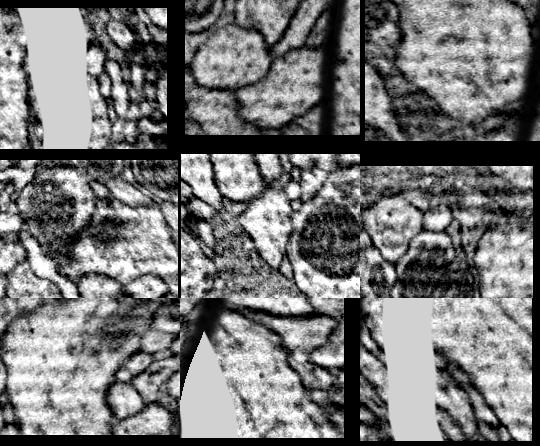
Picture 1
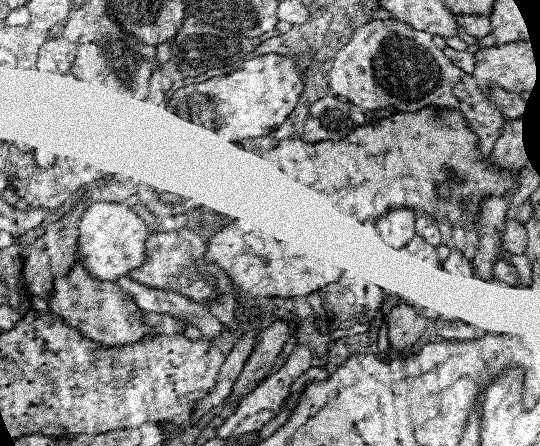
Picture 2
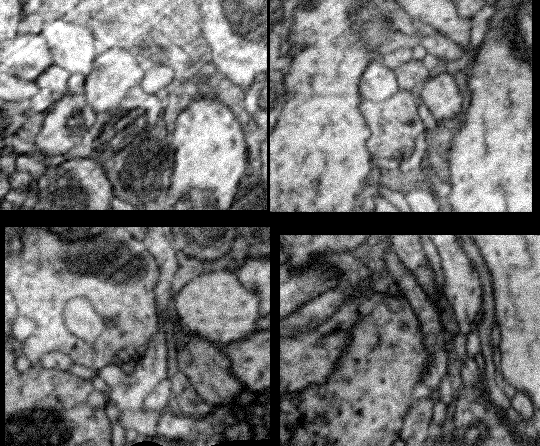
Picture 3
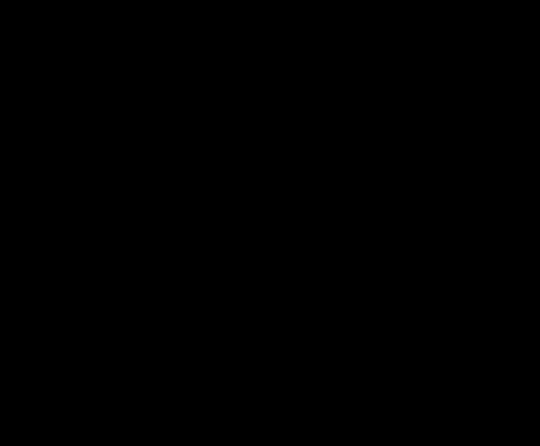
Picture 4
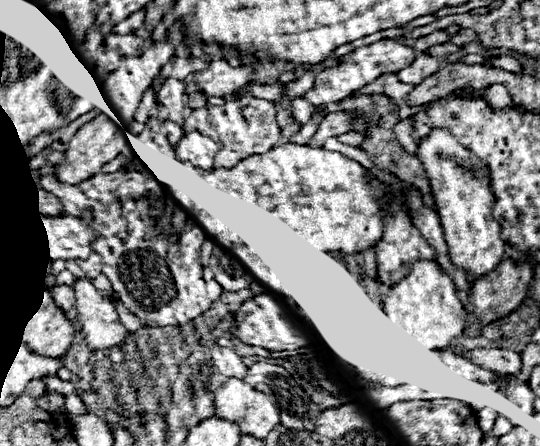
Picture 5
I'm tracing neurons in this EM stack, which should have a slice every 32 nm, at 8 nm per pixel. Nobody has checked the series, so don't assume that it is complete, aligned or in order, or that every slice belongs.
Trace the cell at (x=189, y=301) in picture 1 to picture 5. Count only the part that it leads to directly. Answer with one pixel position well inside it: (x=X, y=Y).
(x=107, y=58)

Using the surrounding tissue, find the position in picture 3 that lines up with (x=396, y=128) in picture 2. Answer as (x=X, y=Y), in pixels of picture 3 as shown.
(x=299, y=45)

